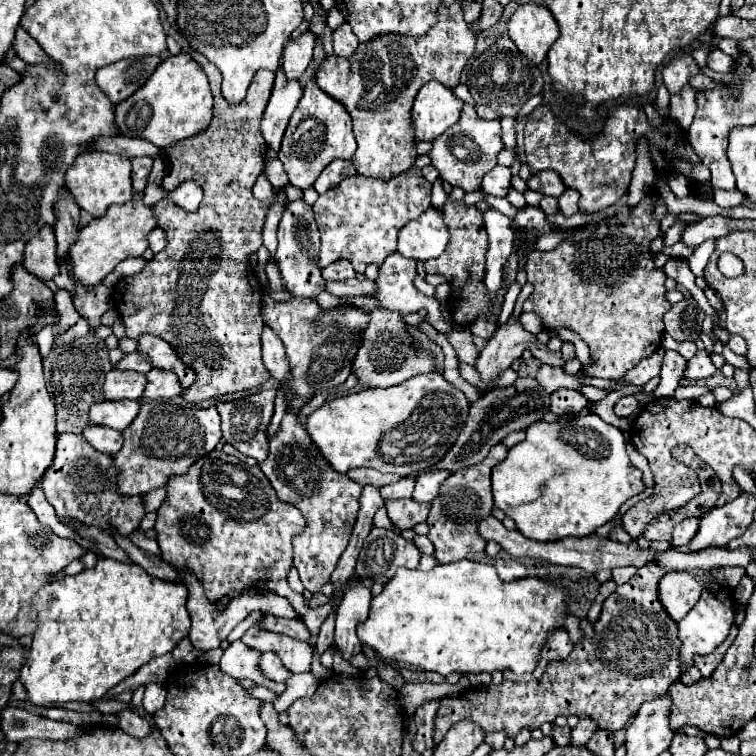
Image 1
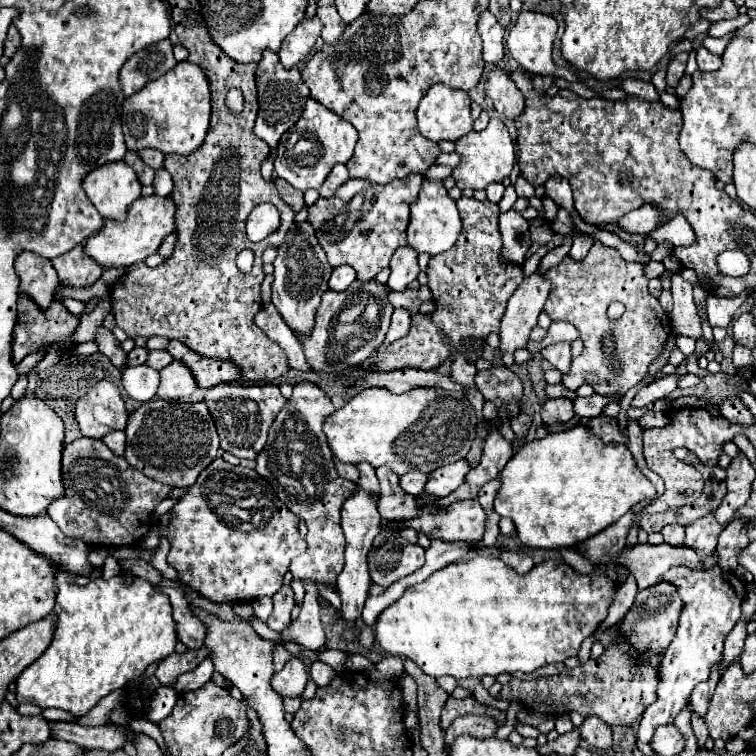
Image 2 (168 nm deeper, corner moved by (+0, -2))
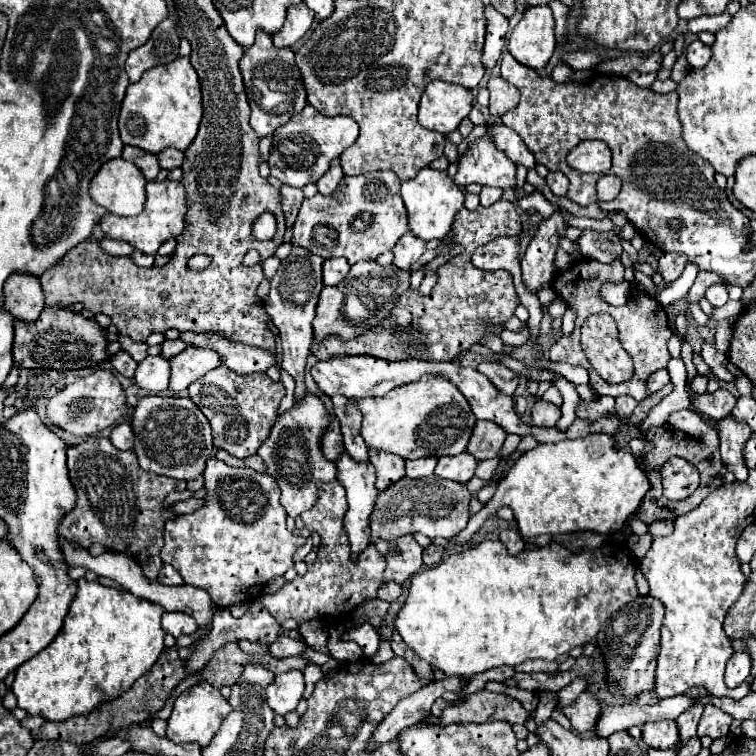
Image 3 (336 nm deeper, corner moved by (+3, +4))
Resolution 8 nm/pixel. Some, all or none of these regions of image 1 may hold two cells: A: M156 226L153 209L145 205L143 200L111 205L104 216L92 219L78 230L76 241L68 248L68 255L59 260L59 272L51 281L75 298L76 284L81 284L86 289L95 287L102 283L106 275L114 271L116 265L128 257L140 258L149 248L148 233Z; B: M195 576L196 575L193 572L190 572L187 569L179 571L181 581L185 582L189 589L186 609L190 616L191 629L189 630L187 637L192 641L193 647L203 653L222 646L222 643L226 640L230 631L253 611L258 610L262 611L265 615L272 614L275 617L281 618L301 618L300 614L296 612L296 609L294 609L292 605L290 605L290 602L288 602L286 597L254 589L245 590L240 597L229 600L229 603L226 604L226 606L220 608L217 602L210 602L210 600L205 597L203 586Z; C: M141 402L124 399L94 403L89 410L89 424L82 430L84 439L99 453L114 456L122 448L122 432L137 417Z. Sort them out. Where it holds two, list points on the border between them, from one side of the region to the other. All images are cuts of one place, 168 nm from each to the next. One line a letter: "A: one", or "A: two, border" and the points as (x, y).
A: one
B: one
C: two, border (89, 424), (102, 424), (121, 432)

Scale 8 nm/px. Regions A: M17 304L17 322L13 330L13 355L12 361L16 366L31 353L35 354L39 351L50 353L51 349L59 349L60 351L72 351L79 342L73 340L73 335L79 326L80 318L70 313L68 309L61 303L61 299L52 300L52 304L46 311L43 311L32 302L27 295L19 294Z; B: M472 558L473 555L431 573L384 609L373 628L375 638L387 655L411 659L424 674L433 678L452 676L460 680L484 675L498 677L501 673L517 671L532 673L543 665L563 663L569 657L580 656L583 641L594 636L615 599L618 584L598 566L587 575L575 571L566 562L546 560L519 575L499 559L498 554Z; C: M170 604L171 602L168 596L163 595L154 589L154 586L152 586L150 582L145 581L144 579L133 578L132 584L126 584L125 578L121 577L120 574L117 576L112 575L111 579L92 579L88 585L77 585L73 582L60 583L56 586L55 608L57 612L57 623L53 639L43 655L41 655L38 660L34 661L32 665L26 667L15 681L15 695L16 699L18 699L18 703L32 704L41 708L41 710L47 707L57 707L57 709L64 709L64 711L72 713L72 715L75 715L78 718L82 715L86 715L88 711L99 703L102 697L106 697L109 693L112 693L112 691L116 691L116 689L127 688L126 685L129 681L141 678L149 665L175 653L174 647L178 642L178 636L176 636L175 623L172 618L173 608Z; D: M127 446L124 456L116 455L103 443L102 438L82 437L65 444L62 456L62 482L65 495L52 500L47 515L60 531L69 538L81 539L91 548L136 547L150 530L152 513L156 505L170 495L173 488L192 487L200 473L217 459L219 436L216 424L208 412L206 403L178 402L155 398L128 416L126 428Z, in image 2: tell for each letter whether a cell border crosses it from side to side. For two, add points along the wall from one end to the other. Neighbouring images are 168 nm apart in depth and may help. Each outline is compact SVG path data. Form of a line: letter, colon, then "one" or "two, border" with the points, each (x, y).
A: one
B: one
C: one
D: two, border (124, 456), (136, 469), (153, 480), (165, 483), (172, 488)

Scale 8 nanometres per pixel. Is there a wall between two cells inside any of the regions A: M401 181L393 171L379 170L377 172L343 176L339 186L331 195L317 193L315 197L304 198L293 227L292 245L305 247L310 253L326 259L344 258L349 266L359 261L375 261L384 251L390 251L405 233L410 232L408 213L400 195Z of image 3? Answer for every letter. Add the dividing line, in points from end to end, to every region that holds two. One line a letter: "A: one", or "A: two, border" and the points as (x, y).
A: one

